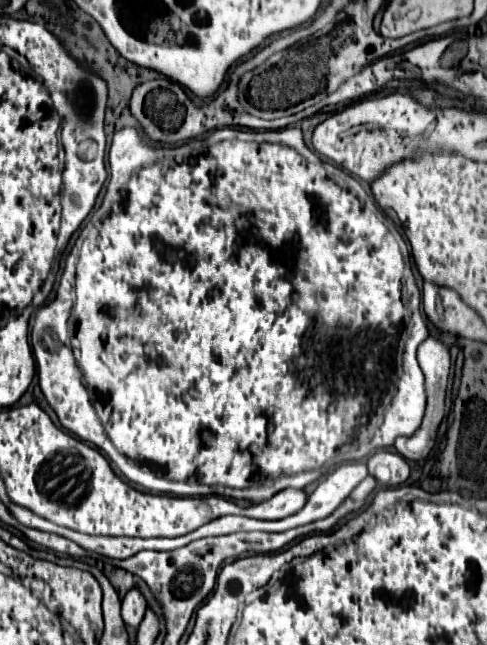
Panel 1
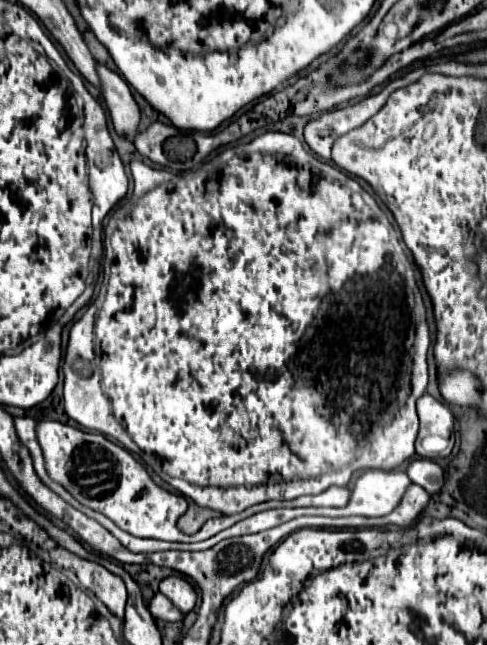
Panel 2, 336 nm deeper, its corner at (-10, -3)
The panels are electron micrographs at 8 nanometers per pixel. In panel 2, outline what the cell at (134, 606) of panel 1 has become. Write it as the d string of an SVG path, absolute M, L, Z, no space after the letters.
M156 594L152 600L150 600L150 604L148 604L148 610L150 610L150 614L156 618L156 620L166 620L166 622L178 622L178 620L182 620L184 616L182 614L178 614L178 610L174 610L174 606L172 606L172 602L164 596L164 594Z

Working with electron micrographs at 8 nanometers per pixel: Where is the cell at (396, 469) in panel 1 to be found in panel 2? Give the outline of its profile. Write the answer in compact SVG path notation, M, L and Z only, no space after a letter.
M426 458L412 460L406 468L406 474L414 484L422 486L430 494L436 494L444 484L444 472L434 460L426 460Z

